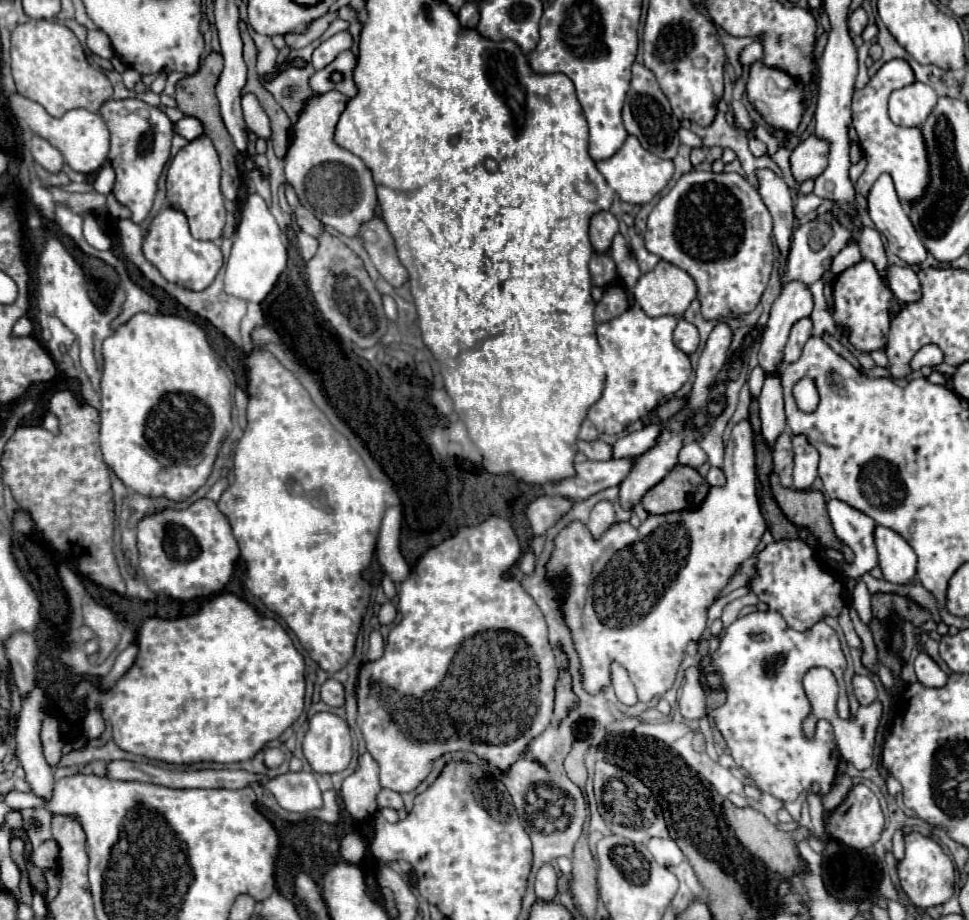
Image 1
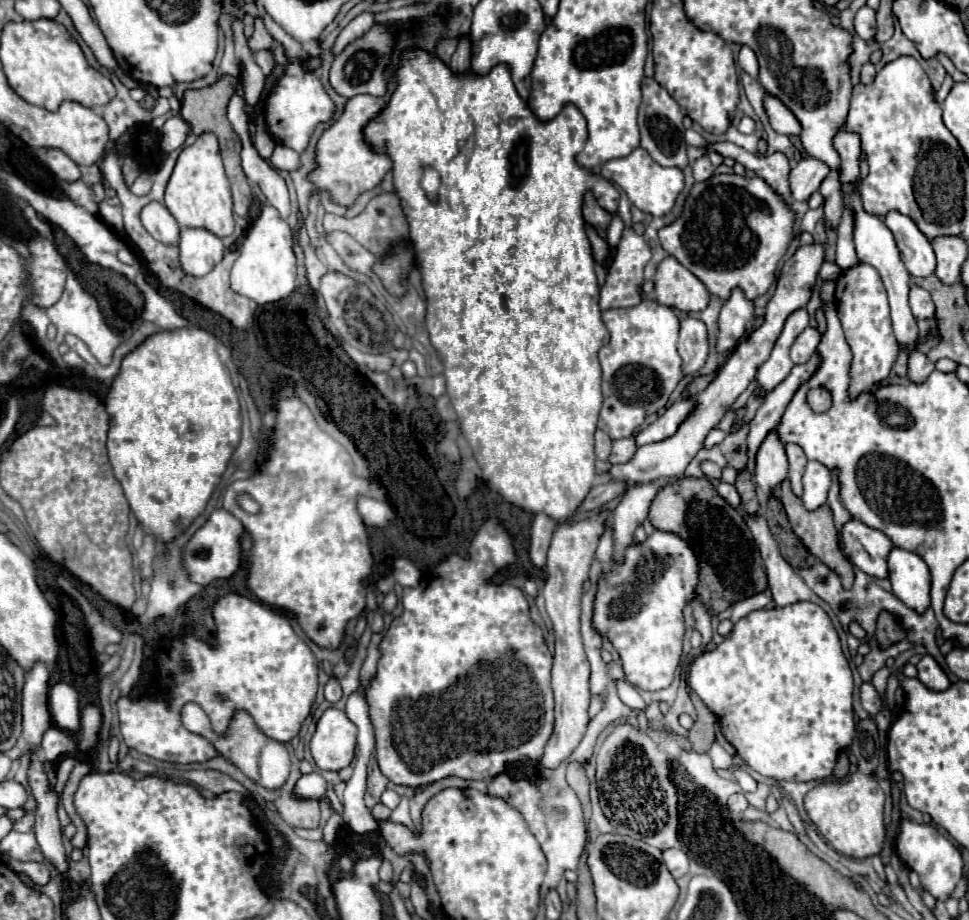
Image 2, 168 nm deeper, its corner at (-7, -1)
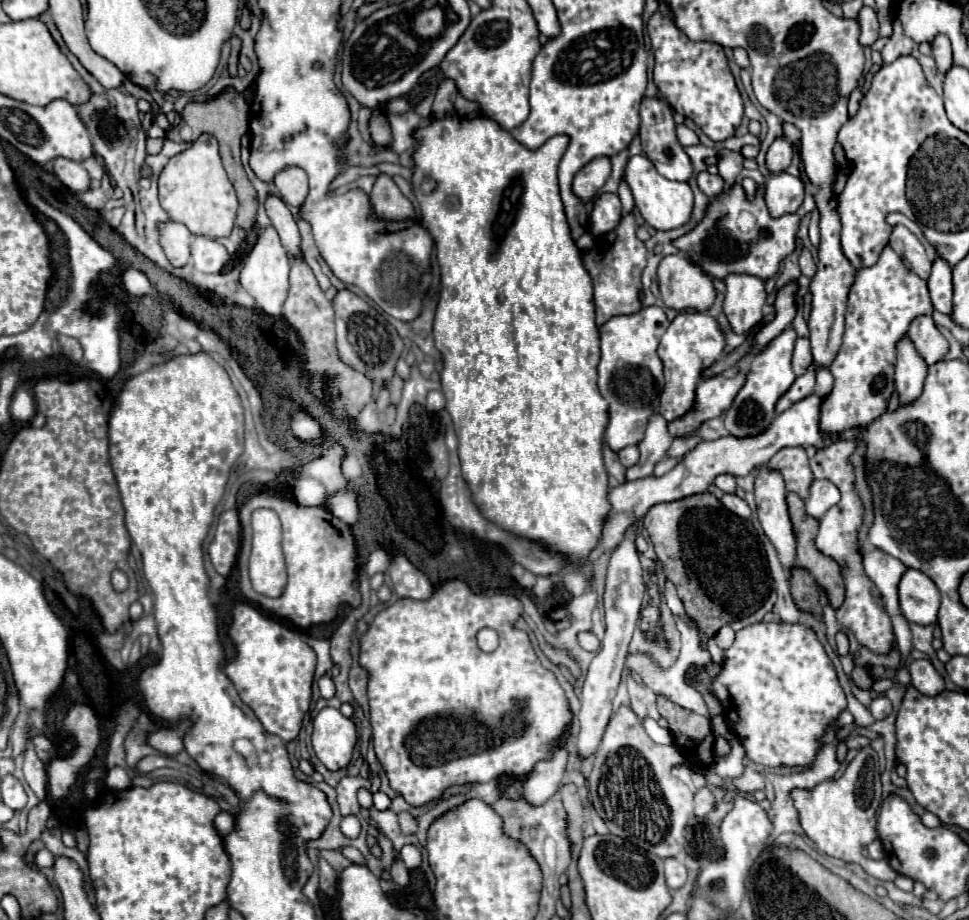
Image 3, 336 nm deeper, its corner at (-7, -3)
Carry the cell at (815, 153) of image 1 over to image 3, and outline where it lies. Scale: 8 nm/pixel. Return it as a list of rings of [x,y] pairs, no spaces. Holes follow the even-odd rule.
[[[788,172],[766,180],[766,206],[772,216],[796,212],[804,200],[804,182]]]

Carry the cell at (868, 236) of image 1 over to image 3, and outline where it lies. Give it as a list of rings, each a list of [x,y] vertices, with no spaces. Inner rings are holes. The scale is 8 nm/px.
[[[908,336],[898,340],[896,350],[898,350],[896,390],[900,394],[900,402],[904,404],[904,402],[912,402],[912,398],[918,398],[922,394],[928,376],[928,364]]]

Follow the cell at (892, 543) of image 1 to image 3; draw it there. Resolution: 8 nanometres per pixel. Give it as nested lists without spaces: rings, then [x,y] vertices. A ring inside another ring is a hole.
[[[908,568],[900,578],[898,598],[906,620],[916,624],[936,622],[936,614],[940,608],[940,592],[924,572]]]

